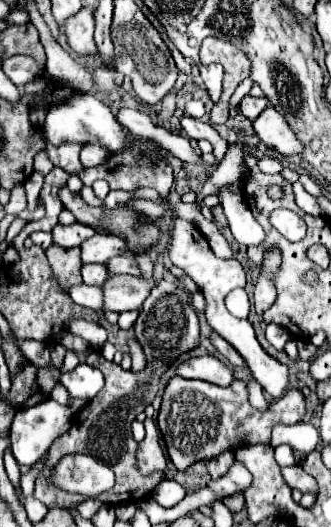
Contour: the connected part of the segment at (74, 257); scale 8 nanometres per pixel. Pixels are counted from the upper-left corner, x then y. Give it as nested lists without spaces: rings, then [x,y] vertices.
[[[50,245],[46,249],[46,257],[52,269],[52,279],[60,283],[62,291],[68,293],[72,285],[82,283],[80,249],[64,249],[60,245]]]

